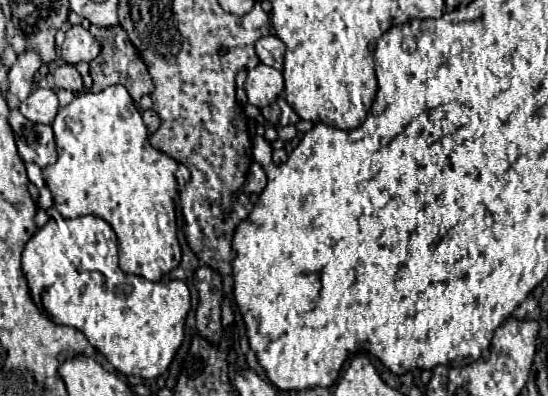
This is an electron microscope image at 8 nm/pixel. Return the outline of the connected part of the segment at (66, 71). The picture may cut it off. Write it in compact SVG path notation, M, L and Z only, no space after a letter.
M59 65L53 73L55 77L55 85L61 87L61 89L67 89L67 91L73 91L73 93L81 93L83 91L83 79L79 75L79 71L73 67L73 65Z

